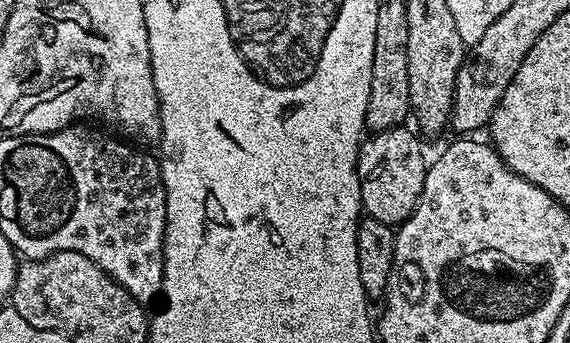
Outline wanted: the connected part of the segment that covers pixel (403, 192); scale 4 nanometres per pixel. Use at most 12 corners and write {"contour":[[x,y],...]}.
{"contour":[[370,135],[357,158],[364,215],[400,226],[423,194],[422,137]]}

